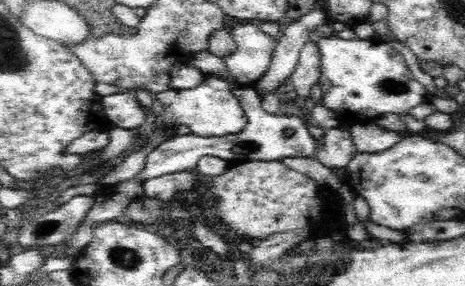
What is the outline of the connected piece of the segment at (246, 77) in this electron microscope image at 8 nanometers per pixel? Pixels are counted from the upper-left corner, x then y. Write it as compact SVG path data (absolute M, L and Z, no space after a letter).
M240 21L227 29L236 43L235 49L224 57L227 72L237 86L253 88L272 62L276 39L250 22Z

